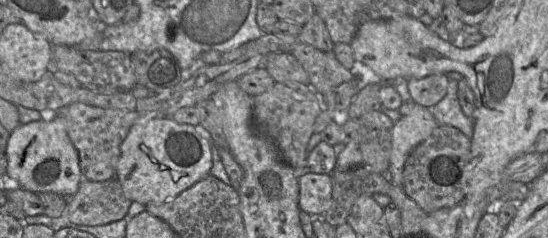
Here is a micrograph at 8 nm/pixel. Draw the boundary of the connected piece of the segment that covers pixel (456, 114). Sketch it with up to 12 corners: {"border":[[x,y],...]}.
{"border":[[457,80],[428,109],[438,124],[453,126],[471,139],[473,121],[461,110]]}

